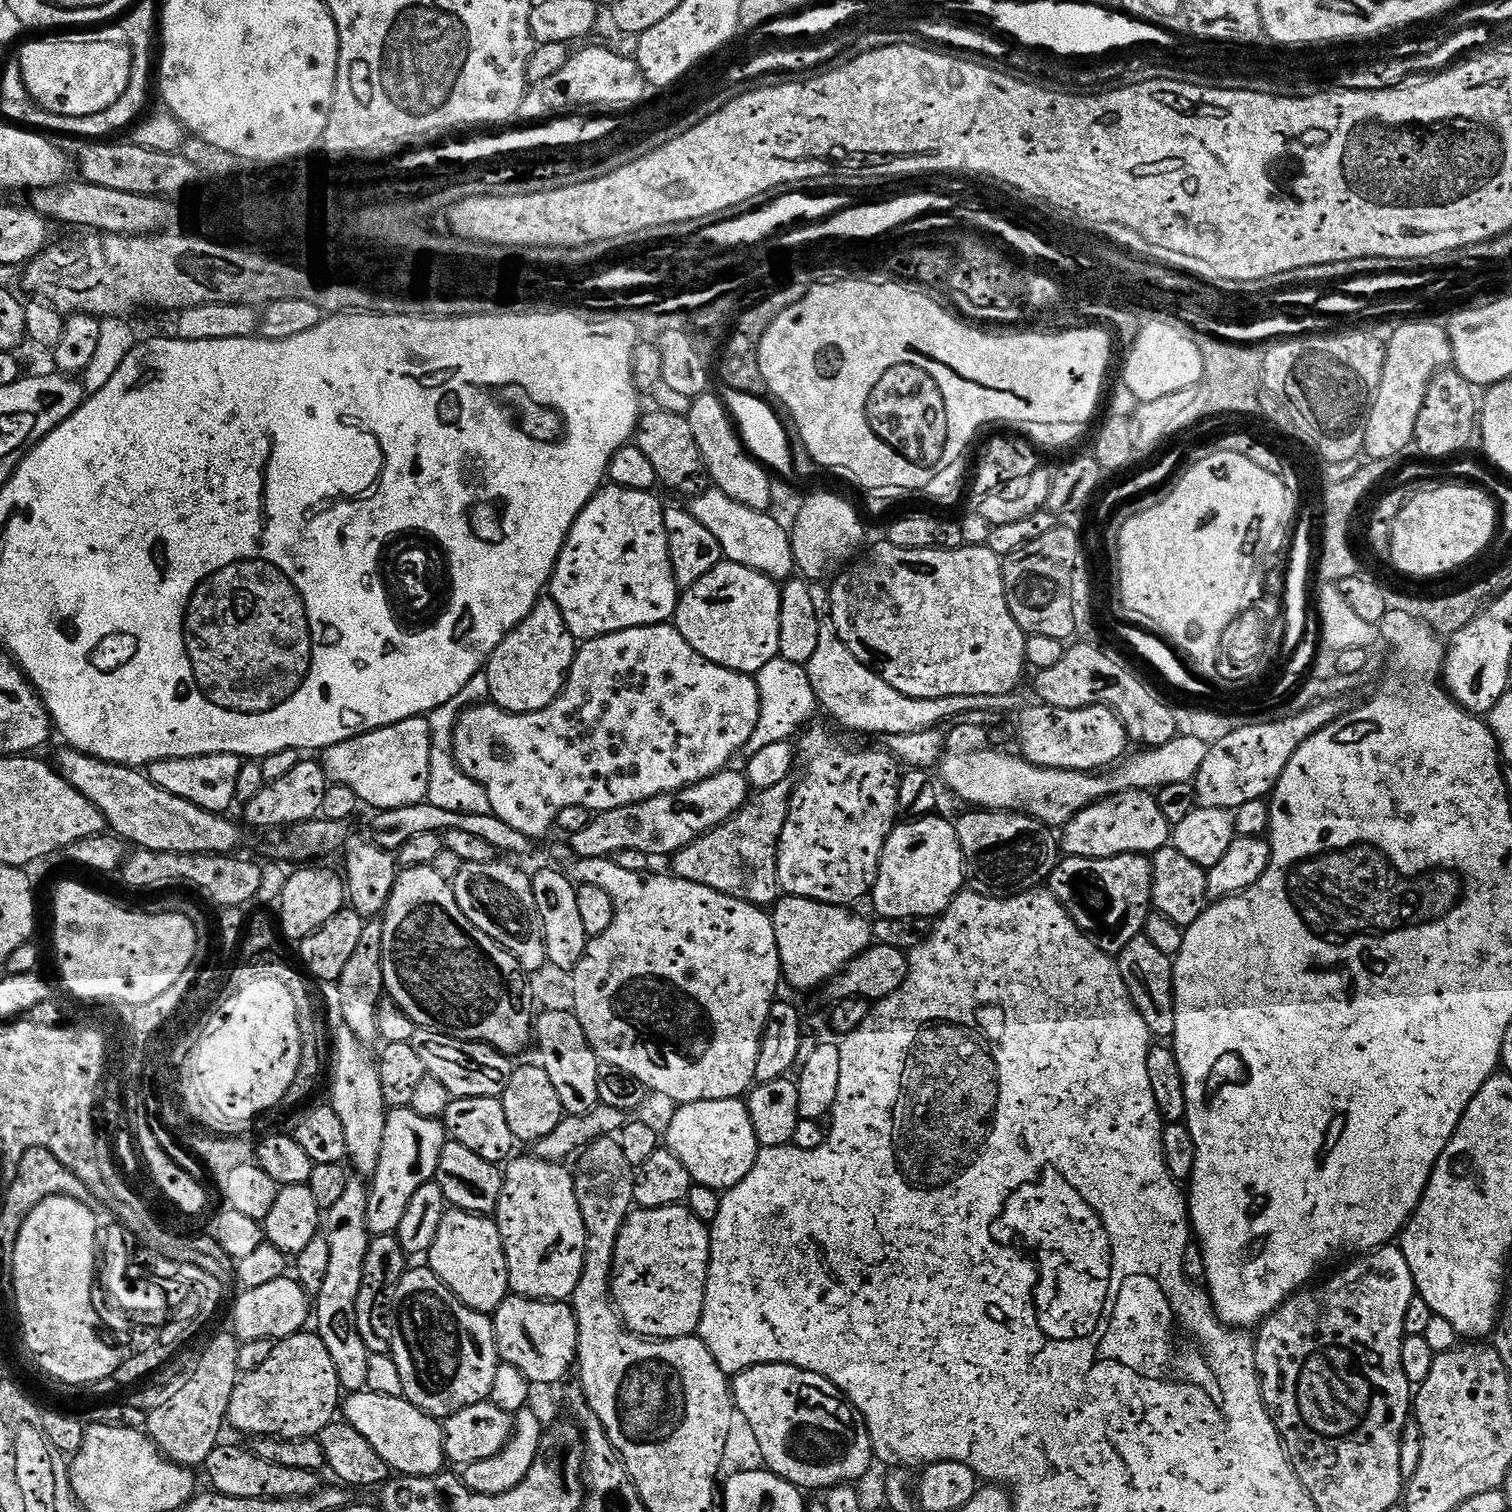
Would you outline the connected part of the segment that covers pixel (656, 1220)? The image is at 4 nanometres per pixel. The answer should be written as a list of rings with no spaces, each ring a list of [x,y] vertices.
[[[683,1203],[665,1208],[637,1207],[629,1212],[618,1234],[610,1285],[610,1299],[620,1313],[624,1327],[641,1338],[654,1340],[673,1340],[693,1335],[700,1327],[704,1309],[711,1253],[712,1234],[709,1225],[703,1224]]]

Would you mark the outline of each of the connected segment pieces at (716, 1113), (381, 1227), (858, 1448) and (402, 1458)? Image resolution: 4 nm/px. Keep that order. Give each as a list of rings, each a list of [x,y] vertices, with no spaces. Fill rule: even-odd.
[[[743,1099],[703,1100],[681,1104],[675,1111],[668,1124],[668,1136],[666,1132],[666,1148],[690,1170],[695,1183],[727,1190],[750,1174],[761,1147]]]
[[[411,1106],[391,1109],[386,1118],[386,1130],[382,1134],[382,1150],[378,1158],[378,1170],[370,1177],[368,1188],[368,1230],[373,1237],[391,1236],[399,1233],[400,1223],[406,1214],[406,1206],[410,1206],[410,1198],[422,1190],[422,1186],[433,1183],[438,1170],[438,1158],[442,1158],[442,1150],[446,1143],[444,1125],[439,1119],[431,1120],[418,1114]]]
[[[759,1364],[745,1372],[735,1373],[731,1377],[730,1387],[734,1407],[747,1413],[748,1420],[756,1430],[767,1471],[790,1482],[795,1488],[827,1490],[837,1484],[857,1482],[874,1465],[868,1427],[854,1405],[838,1390],[838,1386],[834,1386],[834,1382],[830,1382],[825,1376],[807,1372],[793,1364]]]
[[[361,1390],[353,1392],[343,1401],[343,1419],[388,1464],[393,1473],[409,1476],[436,1476],[446,1468],[444,1455],[444,1430],[441,1421],[427,1416],[416,1404],[411,1404],[404,1396],[387,1396],[377,1392]]]

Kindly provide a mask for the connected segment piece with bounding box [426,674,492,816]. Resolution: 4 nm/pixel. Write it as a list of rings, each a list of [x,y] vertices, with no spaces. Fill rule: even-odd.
[[[481,674],[470,678],[466,686],[450,702],[440,708],[427,713],[426,719],[432,735],[432,749],[430,750],[430,782],[428,783],[427,803],[438,806],[447,812],[460,812],[464,816],[490,816],[492,807],[490,798],[486,798],[486,790],[478,782],[474,782],[456,765],[452,756],[452,735],[456,729],[456,719],[468,708],[487,701],[488,678]]]

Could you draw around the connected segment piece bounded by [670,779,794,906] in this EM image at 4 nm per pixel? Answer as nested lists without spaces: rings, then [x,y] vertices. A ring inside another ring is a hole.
[[[786,779],[778,786],[770,786],[770,790],[756,792],[724,824],[679,848],[671,857],[671,871],[683,880],[705,884],[751,904],[775,905],[782,895],[778,882],[778,842],[793,787],[793,781]]]

